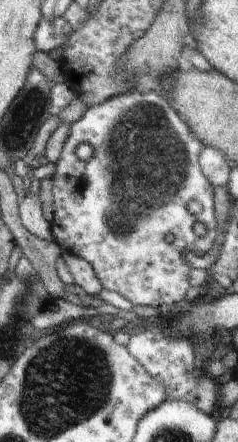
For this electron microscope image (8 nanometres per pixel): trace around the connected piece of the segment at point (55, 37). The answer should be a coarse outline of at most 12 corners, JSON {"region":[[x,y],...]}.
{"region":[[64,17],[41,18],[35,47],[45,53],[64,47],[73,28]]}

